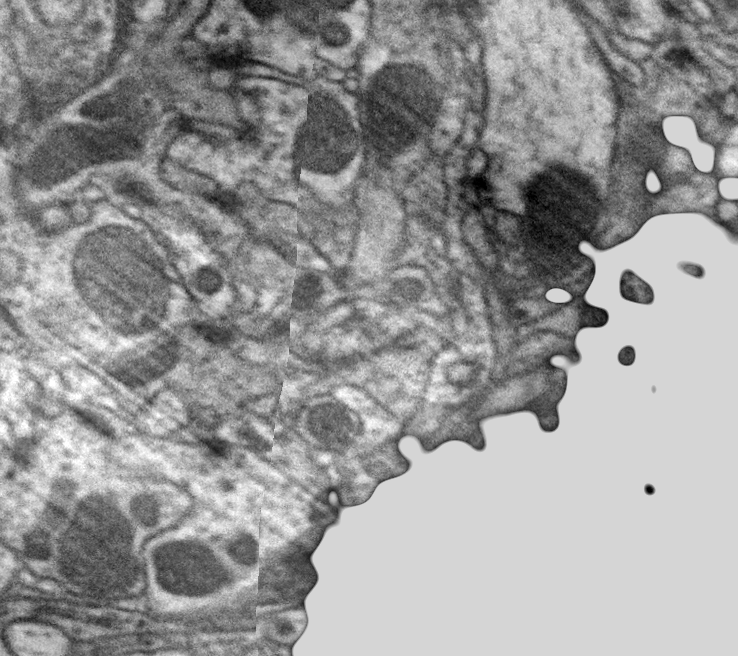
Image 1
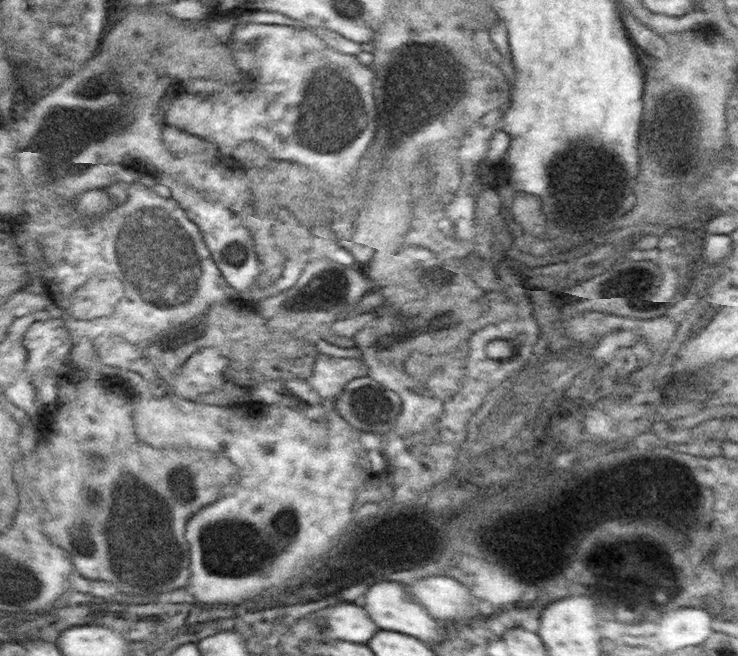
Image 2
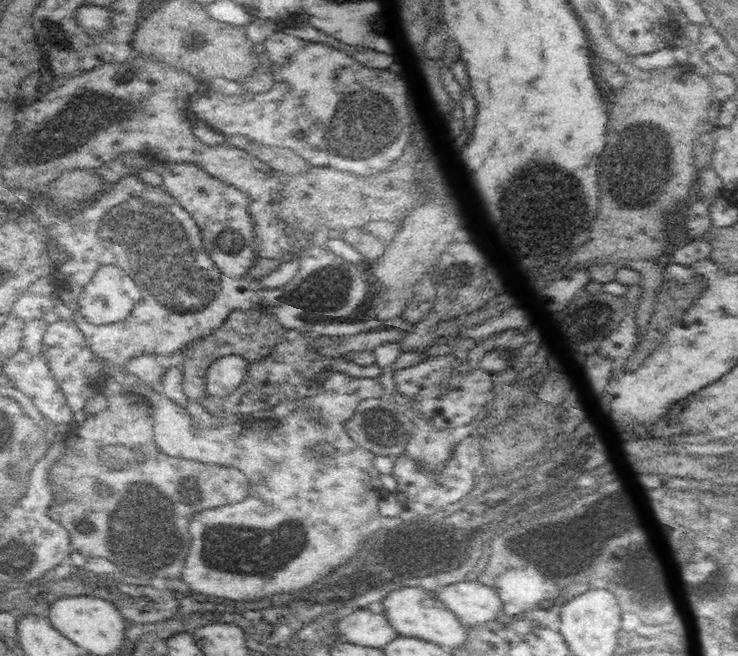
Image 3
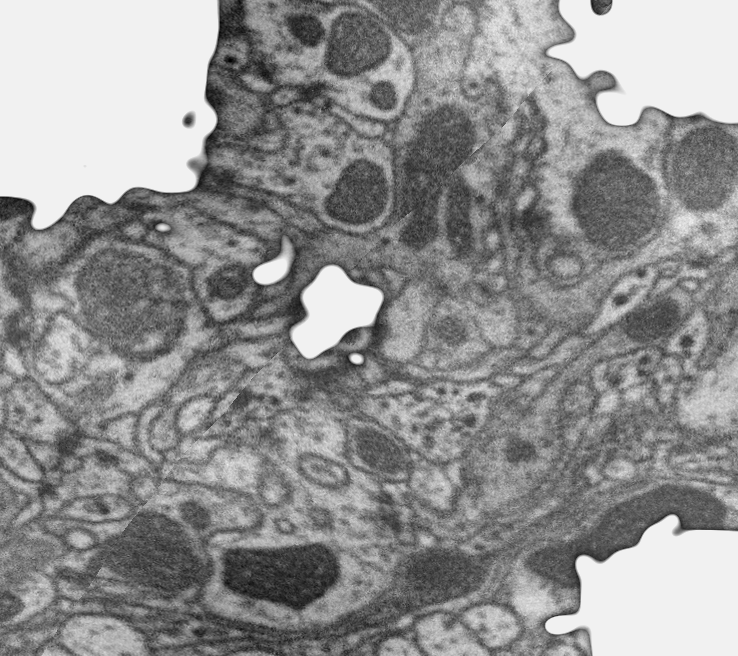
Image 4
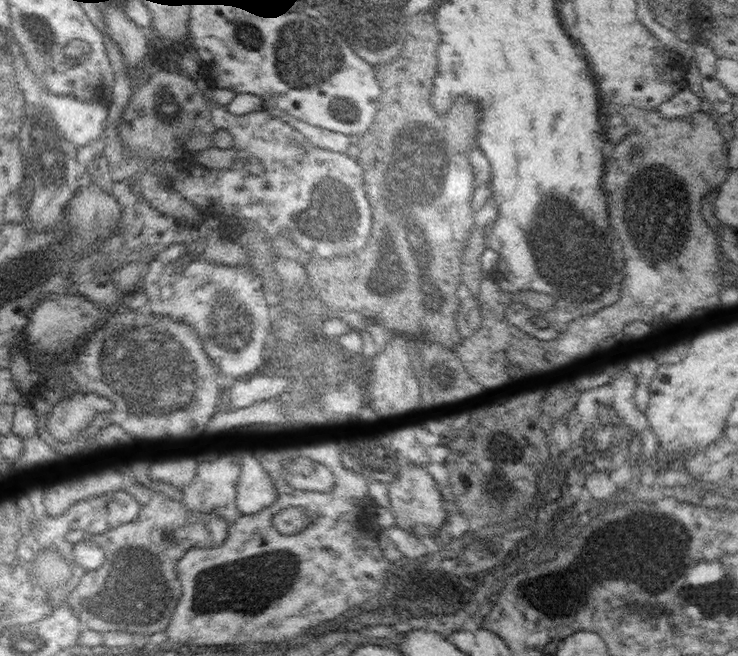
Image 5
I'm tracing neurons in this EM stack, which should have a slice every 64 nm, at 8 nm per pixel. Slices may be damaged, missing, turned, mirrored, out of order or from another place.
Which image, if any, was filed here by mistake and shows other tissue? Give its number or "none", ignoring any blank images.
none

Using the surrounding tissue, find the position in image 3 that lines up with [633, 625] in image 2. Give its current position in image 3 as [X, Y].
[646, 615]

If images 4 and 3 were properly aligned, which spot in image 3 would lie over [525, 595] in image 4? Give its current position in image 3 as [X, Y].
[514, 578]

